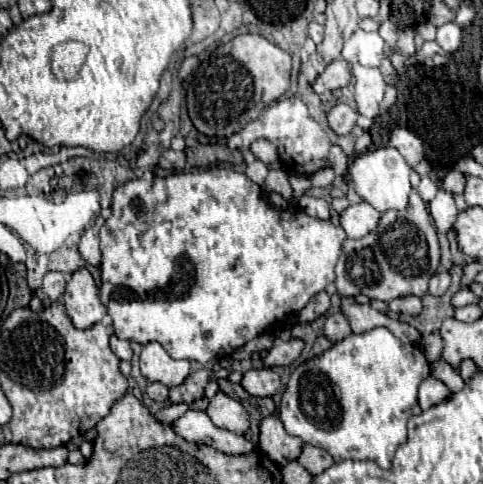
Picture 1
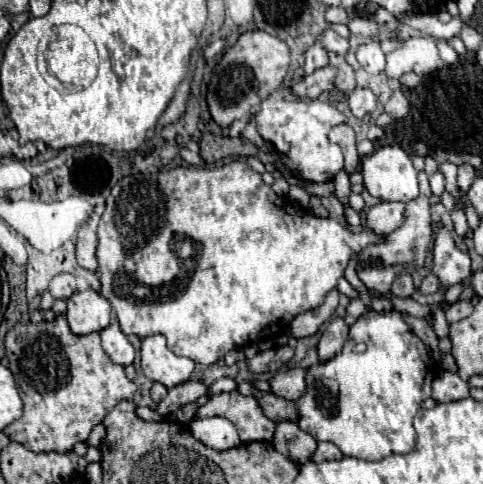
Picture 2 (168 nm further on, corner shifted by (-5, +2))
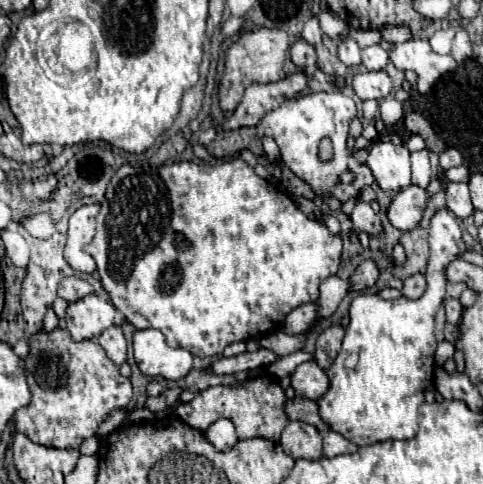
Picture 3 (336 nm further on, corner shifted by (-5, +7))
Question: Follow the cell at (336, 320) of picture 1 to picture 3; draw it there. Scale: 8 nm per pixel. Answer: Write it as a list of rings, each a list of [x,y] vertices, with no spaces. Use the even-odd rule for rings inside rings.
[[[330,325],[326,331],[322,331],[316,339],[316,351],[314,359],[322,369],[328,369],[332,361],[336,359],[340,345],[344,339],[344,327],[342,325]]]

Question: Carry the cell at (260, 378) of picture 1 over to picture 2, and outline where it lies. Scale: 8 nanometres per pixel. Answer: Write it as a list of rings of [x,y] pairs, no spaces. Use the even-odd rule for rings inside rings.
[[[292,368],[274,374],[270,380],[272,392],[286,400],[296,400],[306,390],[306,368]]]

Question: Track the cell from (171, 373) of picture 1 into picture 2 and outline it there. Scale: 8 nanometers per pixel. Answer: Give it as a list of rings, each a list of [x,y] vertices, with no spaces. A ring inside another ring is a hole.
[[[146,336],[140,348],[140,368],[146,378],[164,384],[166,388],[186,382],[194,372],[194,362],[184,356],[176,356],[168,346],[166,338]]]

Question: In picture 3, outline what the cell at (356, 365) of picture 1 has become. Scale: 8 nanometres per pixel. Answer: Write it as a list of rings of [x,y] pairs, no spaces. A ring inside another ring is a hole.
[[[438,209],[434,217],[430,219],[430,229],[428,229],[428,245],[430,245],[430,259],[428,259],[428,269],[426,269],[426,281],[428,287],[420,299],[408,299],[408,297],[398,297],[398,299],[380,299],[376,293],[356,293],[352,305],[350,305],[350,323],[346,327],[342,351],[326,371],[330,379],[328,391],[316,401],[318,405],[318,415],[324,423],[330,425],[332,431],[340,433],[348,441],[352,441],[358,447],[372,445],[372,443],[382,443],[382,441],[392,441],[392,439],[412,439],[418,429],[418,405],[424,401],[424,379],[426,379],[426,369],[424,365],[434,357],[436,351],[436,339],[434,339],[434,315],[444,299],[446,293],[446,269],[448,265],[460,257],[458,241],[462,239],[462,231],[458,227],[456,217],[448,209]],[[358,353],[358,363],[352,369],[344,367],[344,361],[348,355]]]

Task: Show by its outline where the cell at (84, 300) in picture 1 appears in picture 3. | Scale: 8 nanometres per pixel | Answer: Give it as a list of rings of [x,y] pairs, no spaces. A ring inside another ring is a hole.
[[[92,293],[68,303],[66,329],[70,331],[74,341],[92,339],[114,323],[114,315],[114,305],[110,301],[102,301],[98,295]]]

